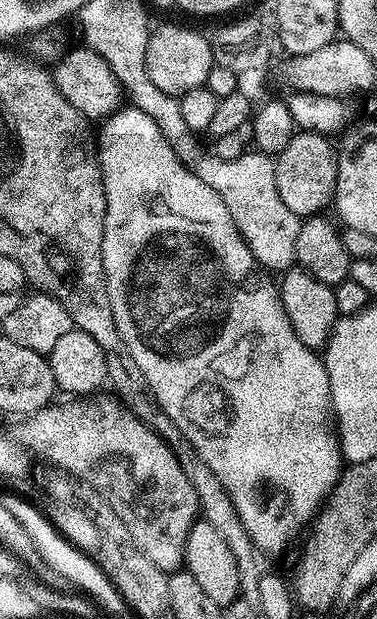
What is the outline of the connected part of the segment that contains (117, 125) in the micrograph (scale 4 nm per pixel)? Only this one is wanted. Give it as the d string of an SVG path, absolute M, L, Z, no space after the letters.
M124 106L102 121L97 132L97 151L99 165L105 186L105 222L103 223L103 273L107 275L107 293L109 306L113 306L113 322L117 322L117 331L125 342L127 352L133 354L137 366L141 366L141 374L145 374L147 389L155 398L161 411L168 416L189 438L189 442L197 450L197 454L217 474L221 486L233 498L233 506L237 506L237 514L241 514L241 522L245 522L245 530L249 530L249 538L268 554L283 552L287 543L306 529L314 521L318 511L330 496L335 484L345 467L343 453L339 450L339 437L333 423L331 411L331 391L329 390L329 374L323 365L320 353L316 349L305 346L297 334L293 334L293 322L289 322L289 314L285 314L285 306L279 297L276 281L253 258L247 243L241 238L233 218L229 218L229 210L225 210L225 202L187 165L179 161L174 152L172 141L166 140L157 130L157 122L149 118L141 109Z

